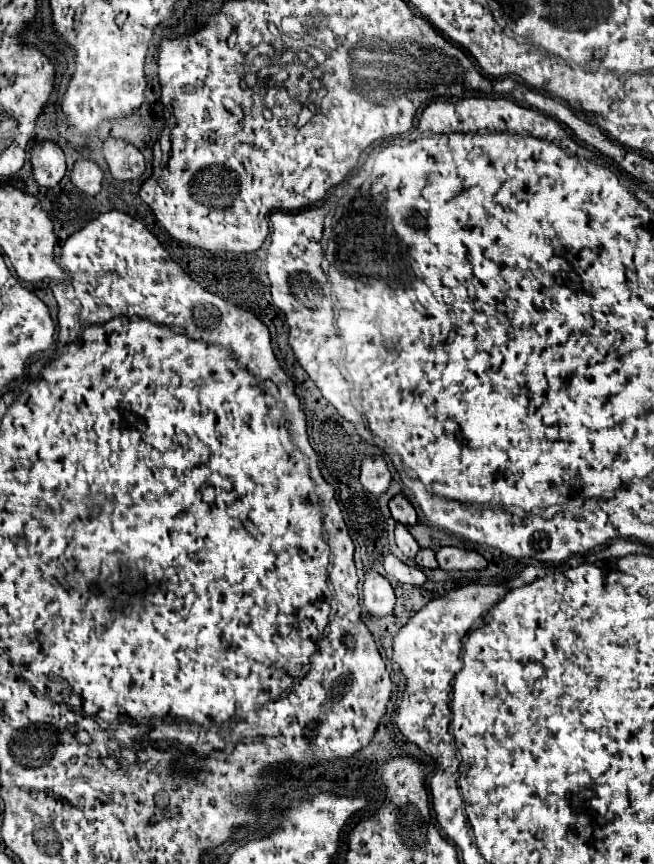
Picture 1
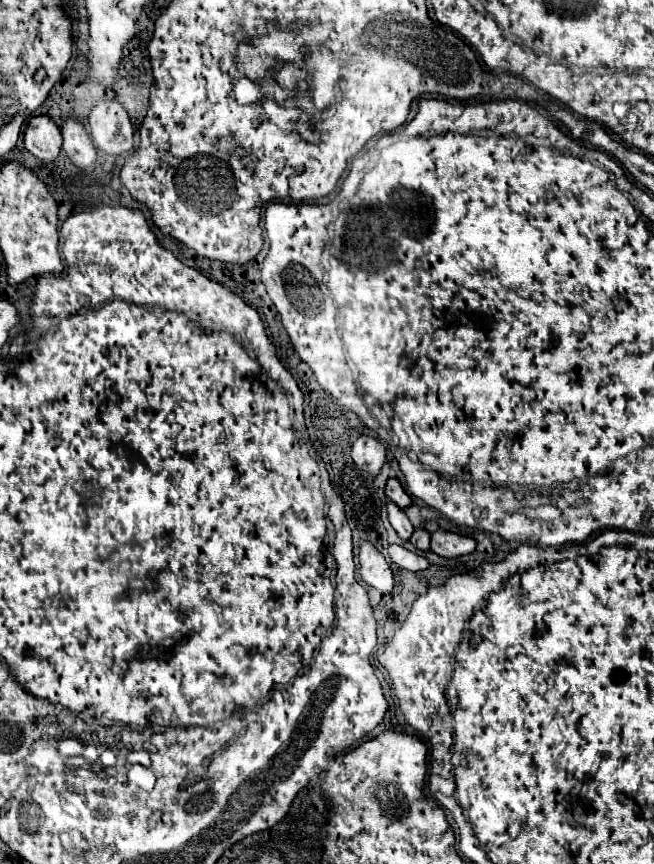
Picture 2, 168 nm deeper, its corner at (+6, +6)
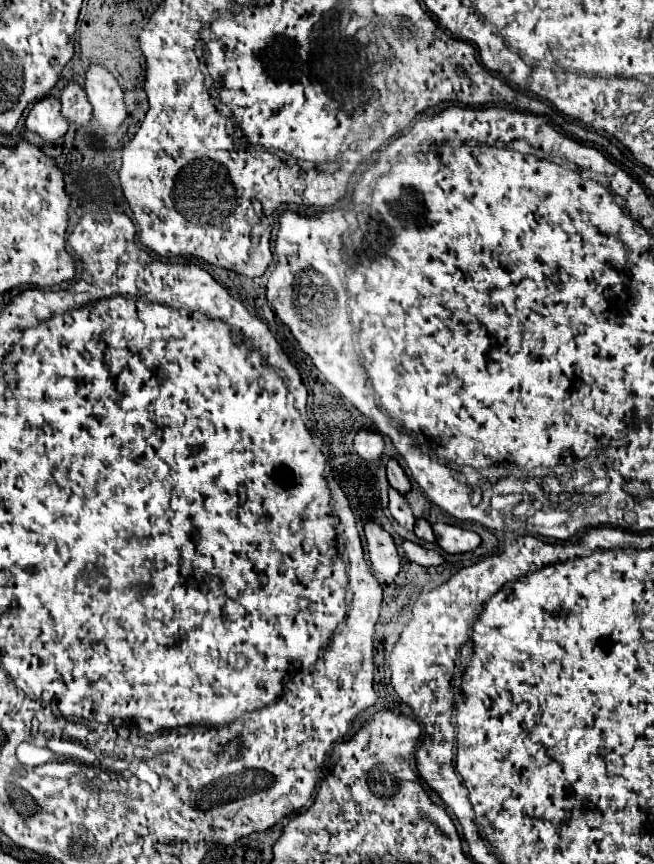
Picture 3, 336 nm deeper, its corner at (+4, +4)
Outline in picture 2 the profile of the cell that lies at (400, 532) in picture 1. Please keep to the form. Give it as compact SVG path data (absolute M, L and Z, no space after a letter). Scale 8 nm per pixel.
M388 502L388 518L390 518L390 524L392 528L398 532L398 536L402 540L410 540L412 532L414 532L414 526L412 522L408 520L408 516L404 514L402 508L396 508L394 502Z

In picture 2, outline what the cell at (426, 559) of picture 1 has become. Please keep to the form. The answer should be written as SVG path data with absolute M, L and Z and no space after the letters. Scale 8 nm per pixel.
M424 528L414 530L414 534L412 534L410 542L412 542L416 548L424 550L424 552L426 552L426 550L430 550L430 534L428 534Z

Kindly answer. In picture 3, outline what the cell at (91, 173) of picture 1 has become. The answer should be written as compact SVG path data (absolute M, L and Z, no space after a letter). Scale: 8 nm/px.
M66 84L62 92L62 116L72 122L86 128L92 118L92 106L86 98L86 92L78 84Z

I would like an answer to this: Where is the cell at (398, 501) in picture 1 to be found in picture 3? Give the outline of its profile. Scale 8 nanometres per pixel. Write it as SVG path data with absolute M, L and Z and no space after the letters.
M390 460L386 464L386 470L388 470L388 482L394 490L398 490L400 494L408 494L412 490L408 476L404 474L404 470L400 468L400 464L396 460Z

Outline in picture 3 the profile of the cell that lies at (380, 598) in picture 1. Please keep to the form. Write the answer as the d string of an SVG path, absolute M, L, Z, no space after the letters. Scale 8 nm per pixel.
M368 522L364 526L364 534L372 570L378 574L380 580L392 582L400 570L400 556L396 552L392 536L374 522Z

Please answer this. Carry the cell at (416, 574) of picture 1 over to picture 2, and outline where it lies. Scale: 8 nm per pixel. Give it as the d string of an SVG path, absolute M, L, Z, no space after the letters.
M392 544L388 548L388 554L390 554L392 562L398 564L400 568L406 568L406 570L412 570L412 572L428 568L428 560L424 556L420 556L416 552L410 552L408 548L404 548L400 544Z

